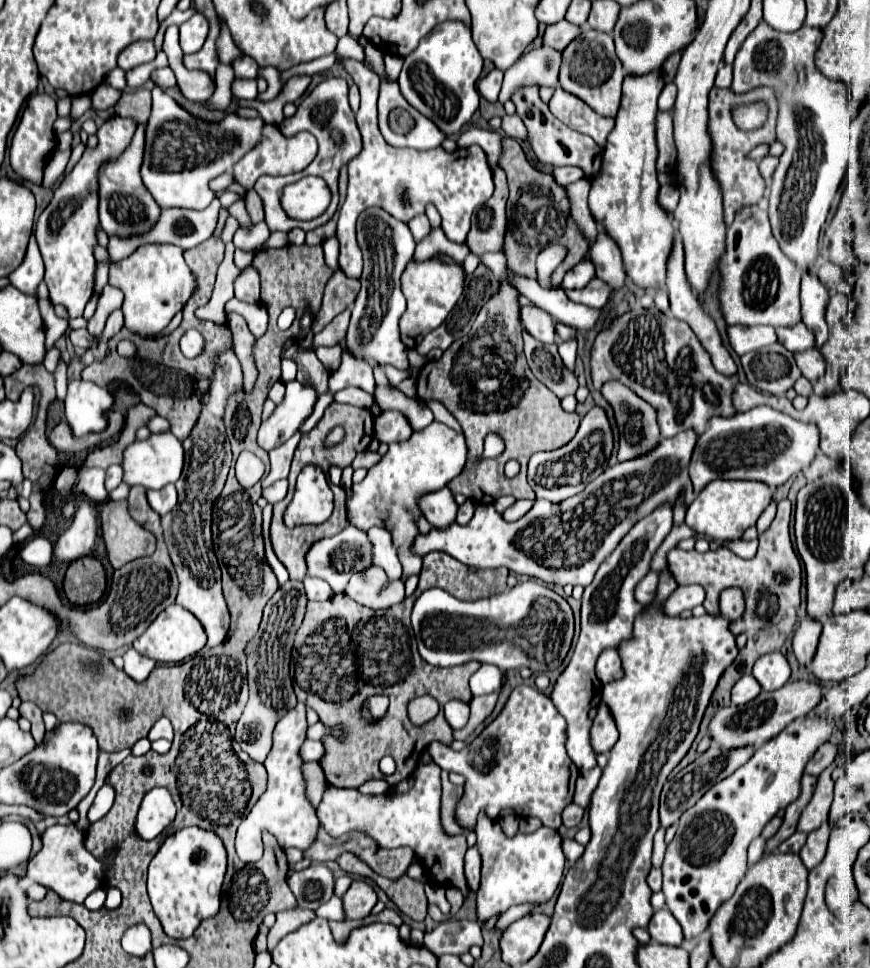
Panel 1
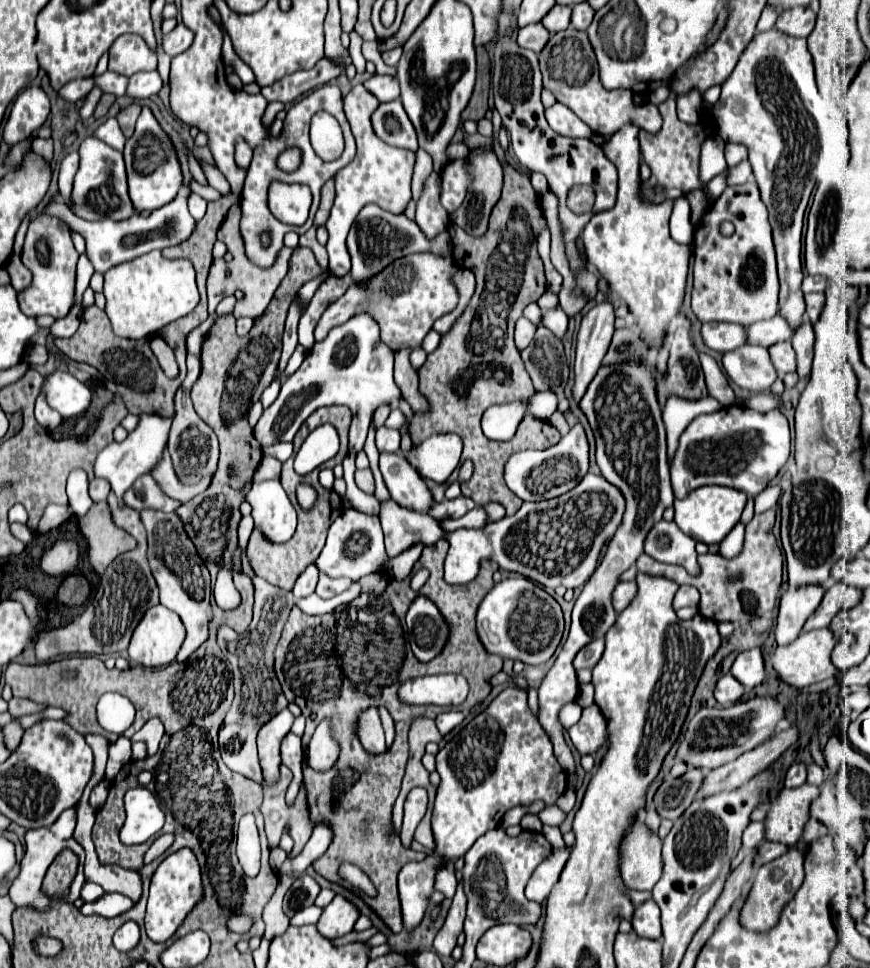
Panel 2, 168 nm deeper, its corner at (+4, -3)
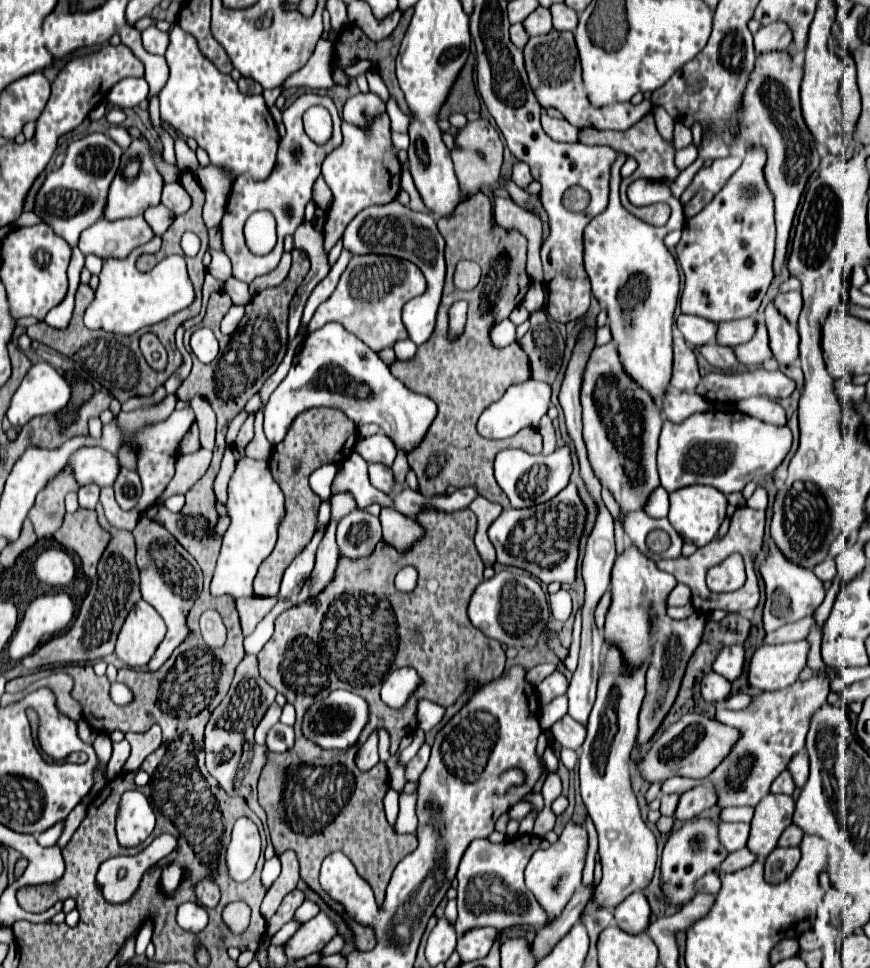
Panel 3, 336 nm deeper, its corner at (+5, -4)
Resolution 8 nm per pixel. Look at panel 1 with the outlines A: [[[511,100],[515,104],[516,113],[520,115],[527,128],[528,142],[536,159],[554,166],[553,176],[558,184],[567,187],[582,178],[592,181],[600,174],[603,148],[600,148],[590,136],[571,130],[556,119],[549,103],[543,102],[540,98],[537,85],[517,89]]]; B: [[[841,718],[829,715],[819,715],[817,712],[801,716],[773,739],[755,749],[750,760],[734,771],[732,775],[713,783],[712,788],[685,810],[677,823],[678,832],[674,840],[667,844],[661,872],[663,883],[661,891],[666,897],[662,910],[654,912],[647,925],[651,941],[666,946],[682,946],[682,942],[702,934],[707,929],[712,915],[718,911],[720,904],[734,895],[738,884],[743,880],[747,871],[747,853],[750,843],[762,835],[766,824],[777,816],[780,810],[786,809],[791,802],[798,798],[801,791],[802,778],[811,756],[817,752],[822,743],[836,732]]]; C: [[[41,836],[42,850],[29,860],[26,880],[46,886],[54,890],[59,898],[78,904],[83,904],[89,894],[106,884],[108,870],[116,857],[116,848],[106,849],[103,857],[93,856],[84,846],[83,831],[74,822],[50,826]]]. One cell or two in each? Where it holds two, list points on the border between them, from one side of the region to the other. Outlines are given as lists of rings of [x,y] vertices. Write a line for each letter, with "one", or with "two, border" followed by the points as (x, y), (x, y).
A: two, border (554, 167), (573, 165), (578, 167), (586, 177)
B: two, border (665, 906), (681, 927), (682, 935), (685, 939)
C: one

